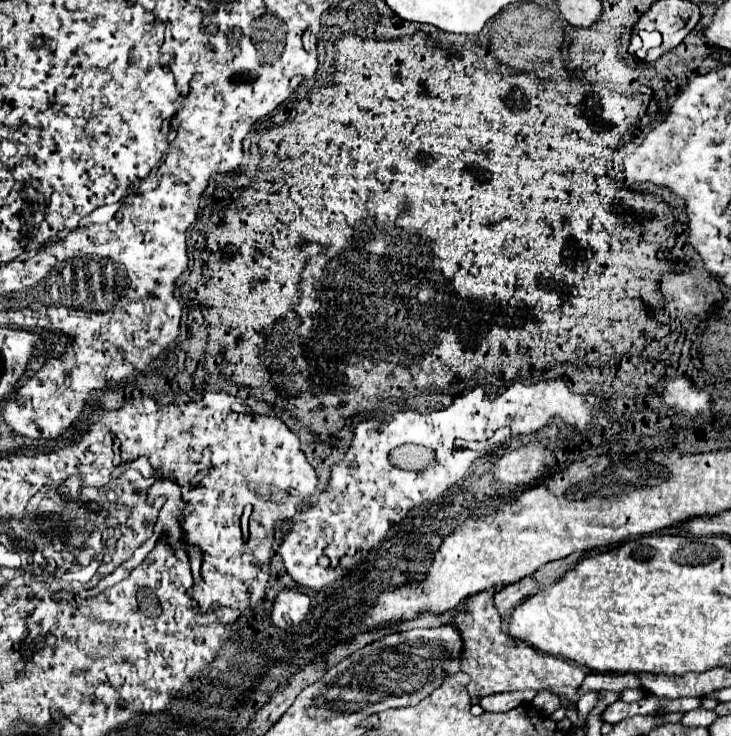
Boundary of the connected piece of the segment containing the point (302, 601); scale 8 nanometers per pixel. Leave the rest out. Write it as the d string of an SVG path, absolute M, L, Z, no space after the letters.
M283 589L271 609L271 621L277 627L299 625L309 613L309 597L295 589Z

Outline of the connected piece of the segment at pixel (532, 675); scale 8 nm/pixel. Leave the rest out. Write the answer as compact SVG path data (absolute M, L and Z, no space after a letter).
M495 589L481 591L477 597L469 597L461 613L457 613L451 621L463 639L463 653L459 661L463 665L461 669L471 677L467 685L469 695L483 697L517 689L555 689L557 693L565 693L569 703L576 706L579 699L577 689L585 679L585 671L505 635L501 631L501 615L493 603L493 595Z

